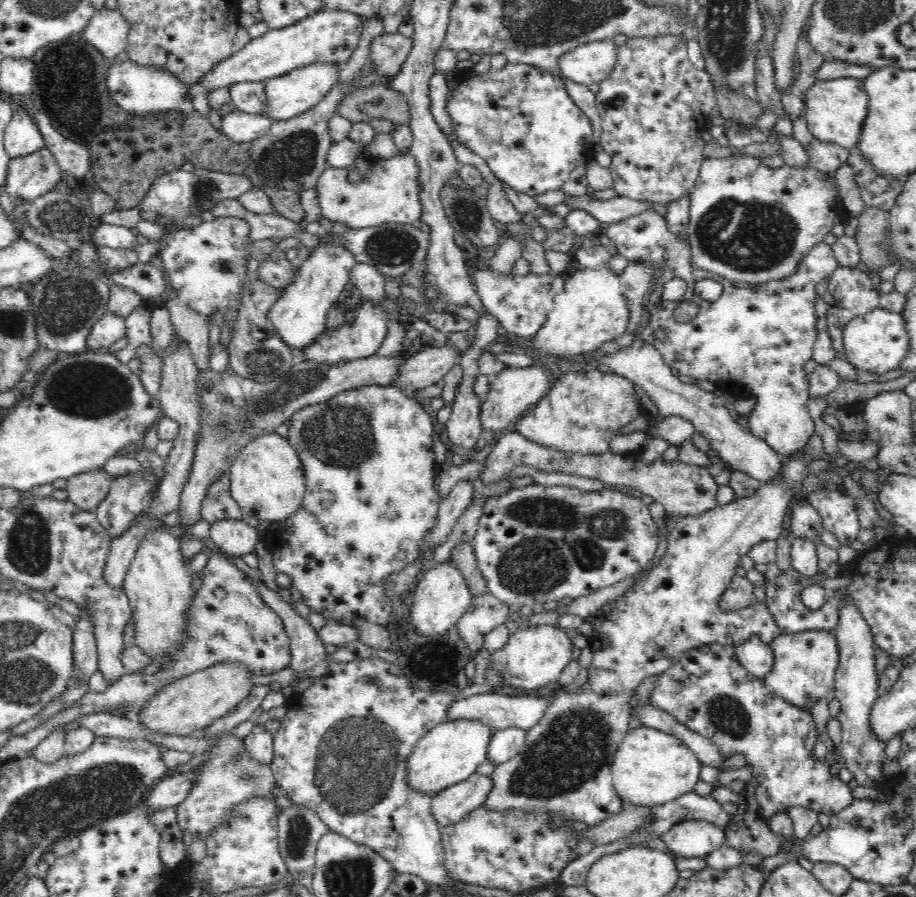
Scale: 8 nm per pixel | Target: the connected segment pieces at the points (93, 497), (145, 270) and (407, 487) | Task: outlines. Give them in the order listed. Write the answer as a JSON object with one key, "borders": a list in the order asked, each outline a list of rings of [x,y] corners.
{"borders":[[[[104,469],[89,470],[67,479],[66,490],[71,500],[80,510],[94,511],[106,498],[113,476]]],[[[140,262],[106,276],[112,279],[113,284],[135,290],[143,298],[145,305],[161,306],[166,302],[168,279],[164,277],[162,271],[150,263]]],[[[372,385],[362,386],[356,390],[346,390],[333,396],[330,400],[302,407],[293,414],[289,426],[289,443],[299,454],[305,472],[305,493],[300,508],[283,521],[272,525],[274,533],[274,546],[272,546],[273,565],[276,572],[288,574],[292,583],[290,589],[296,597],[304,602],[310,609],[322,613],[325,619],[334,620],[339,624],[351,625],[354,618],[364,618],[367,622],[390,627],[390,620],[394,616],[394,609],[399,605],[399,599],[389,600],[386,597],[383,581],[390,575],[398,573],[409,564],[414,563],[421,554],[421,542],[436,524],[441,497],[434,488],[435,455],[432,449],[432,435],[434,426],[430,414],[424,409],[422,403],[414,397],[402,393],[398,386]]]]}

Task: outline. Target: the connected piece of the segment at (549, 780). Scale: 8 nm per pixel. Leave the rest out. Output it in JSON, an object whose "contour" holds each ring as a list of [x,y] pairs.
{"contour":[[[800,451],[795,452],[792,455],[786,456],[783,458],[783,463],[781,464],[781,473],[779,477],[768,481],[767,483],[762,484],[762,486],[754,493],[752,496],[742,497],[736,499],[730,504],[717,504],[712,508],[712,510],[706,510],[706,512],[700,512],[698,516],[676,516],[675,514],[667,514],[666,522],[669,523],[671,531],[667,540],[667,549],[665,554],[661,557],[659,564],[651,569],[646,577],[638,582],[635,582],[629,590],[618,596],[616,600],[604,604],[596,614],[594,614],[594,632],[590,638],[587,638],[589,641],[590,648],[593,651],[594,661],[588,667],[588,679],[584,685],[579,688],[579,691],[574,693],[568,693],[563,688],[558,689],[551,698],[550,704],[546,709],[546,714],[544,718],[527,731],[525,744],[520,750],[519,754],[516,755],[513,759],[510,759],[504,764],[497,765],[491,774],[492,779],[492,790],[486,798],[486,802],[482,804],[482,807],[490,810],[502,811],[502,813],[507,813],[510,809],[530,811],[530,813],[550,813],[550,817],[560,817],[560,819],[568,819],[572,821],[580,820],[580,823],[586,823],[588,826],[600,824],[600,822],[612,818],[615,814],[618,814],[622,808],[622,799],[618,793],[612,792],[610,790],[610,772],[611,766],[616,756],[619,744],[622,742],[622,739],[629,732],[629,722],[631,721],[632,711],[632,702],[634,702],[634,694],[636,694],[637,686],[640,686],[640,683],[644,678],[648,676],[654,676],[655,674],[661,675],[665,670],[668,670],[670,666],[675,665],[686,652],[690,652],[694,648],[703,646],[703,645],[712,645],[717,643],[720,645],[729,645],[734,646],[735,648],[747,642],[752,637],[758,637],[760,641],[765,644],[770,645],[776,638],[781,635],[781,630],[776,625],[776,621],[772,617],[772,614],[767,609],[767,606],[763,601],[758,601],[756,605],[750,606],[748,609],[736,610],[736,612],[725,612],[720,609],[719,601],[722,597],[722,594],[730,586],[732,578],[736,575],[736,568],[740,566],[740,559],[743,556],[748,554],[748,551],[753,548],[754,545],[757,545],[759,542],[778,538],[778,535],[782,532],[784,523],[784,516],[788,512],[790,502],[792,498],[801,492],[804,492],[806,482],[806,476],[808,476],[808,464],[812,462],[813,459],[807,455],[802,455]]]}

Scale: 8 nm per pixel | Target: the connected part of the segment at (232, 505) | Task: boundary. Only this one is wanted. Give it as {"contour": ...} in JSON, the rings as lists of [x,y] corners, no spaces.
{"contour":[[[229,473],[222,474],[220,480],[210,484],[201,506],[201,515],[206,522],[214,524],[219,520],[242,518],[242,509],[232,498],[230,484]]]}

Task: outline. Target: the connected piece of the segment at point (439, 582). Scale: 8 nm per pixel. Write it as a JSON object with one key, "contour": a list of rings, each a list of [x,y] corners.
{"contour":[[[451,560],[440,562],[436,566],[432,566],[430,570],[423,570],[413,587],[412,593],[414,603],[409,608],[410,622],[416,629],[416,633],[422,636],[446,634],[466,614],[474,598],[468,585],[466,585],[466,581],[464,581],[464,576]]]}

